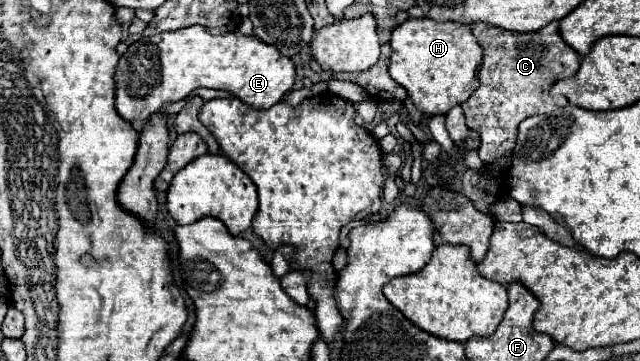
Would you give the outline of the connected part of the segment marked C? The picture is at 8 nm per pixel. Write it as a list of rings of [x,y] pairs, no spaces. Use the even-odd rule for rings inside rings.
[[[483,22],[473,24],[471,30],[483,48],[483,68],[479,72],[481,86],[463,102],[463,114],[467,126],[481,136],[479,158],[489,164],[495,158],[505,158],[513,152],[521,120],[557,108],[557,98],[549,96],[549,90],[557,80],[577,74],[581,56],[561,40],[559,22],[551,22],[531,34],[507,32]]]

